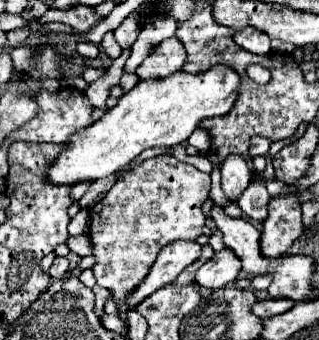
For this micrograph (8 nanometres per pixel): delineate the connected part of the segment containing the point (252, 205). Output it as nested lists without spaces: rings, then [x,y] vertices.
[[[252,181],[242,193],[242,197],[238,199],[238,205],[246,217],[262,223],[268,217],[268,201],[270,201],[270,195],[266,187],[258,181]]]

